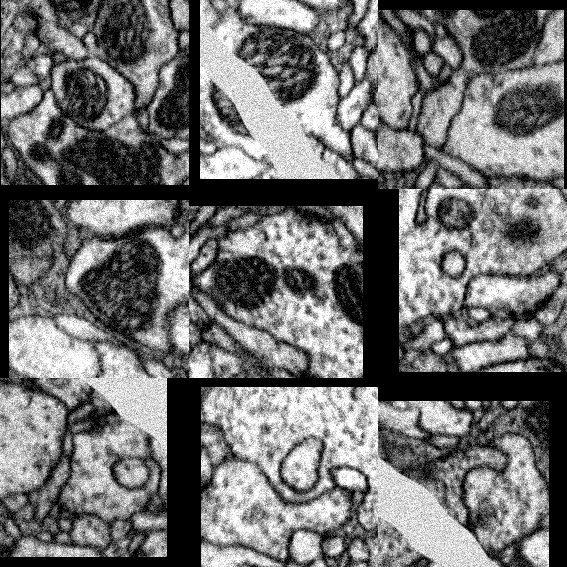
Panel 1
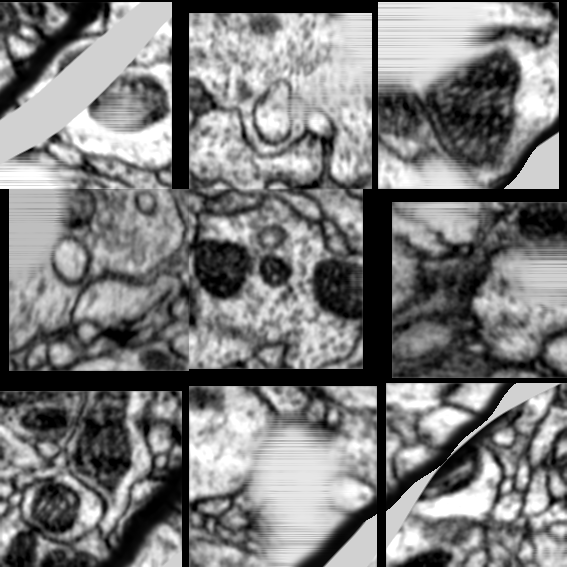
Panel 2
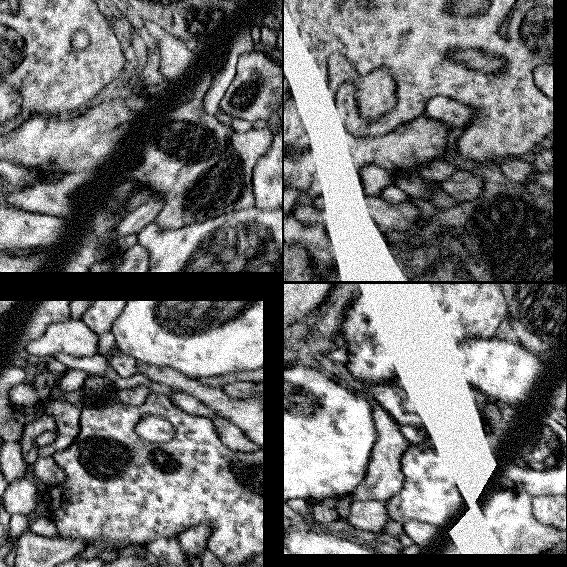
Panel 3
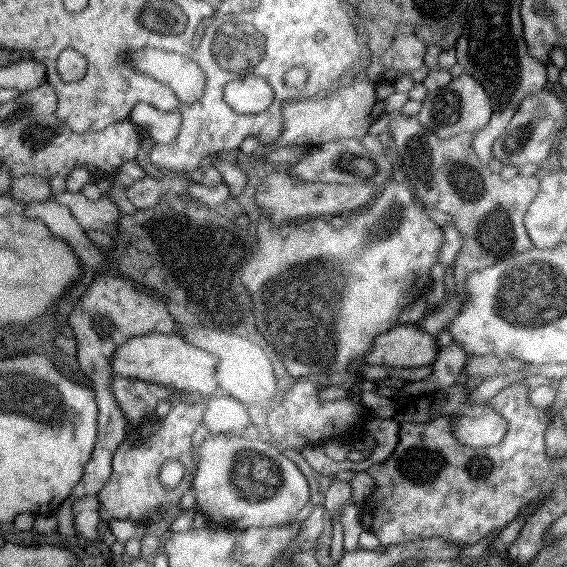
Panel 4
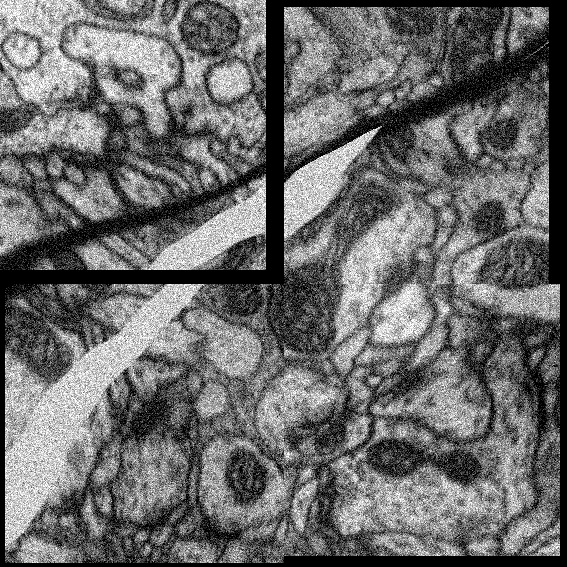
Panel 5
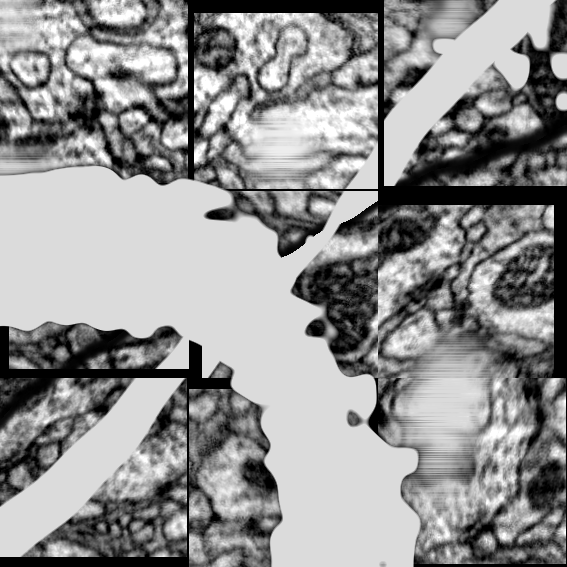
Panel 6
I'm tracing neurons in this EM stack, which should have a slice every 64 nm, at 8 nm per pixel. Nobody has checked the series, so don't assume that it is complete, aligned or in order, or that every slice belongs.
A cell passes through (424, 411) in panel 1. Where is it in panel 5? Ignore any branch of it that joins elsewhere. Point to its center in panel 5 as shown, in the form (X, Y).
(103, 207)

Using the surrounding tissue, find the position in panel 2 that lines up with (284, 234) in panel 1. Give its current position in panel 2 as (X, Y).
(269, 224)

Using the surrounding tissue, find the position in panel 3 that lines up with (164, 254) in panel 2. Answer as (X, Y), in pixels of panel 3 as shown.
(101, 90)

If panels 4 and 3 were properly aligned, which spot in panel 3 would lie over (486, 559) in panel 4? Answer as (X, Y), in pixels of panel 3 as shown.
(183, 551)

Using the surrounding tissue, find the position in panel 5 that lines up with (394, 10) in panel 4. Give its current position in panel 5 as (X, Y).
(371, 29)

